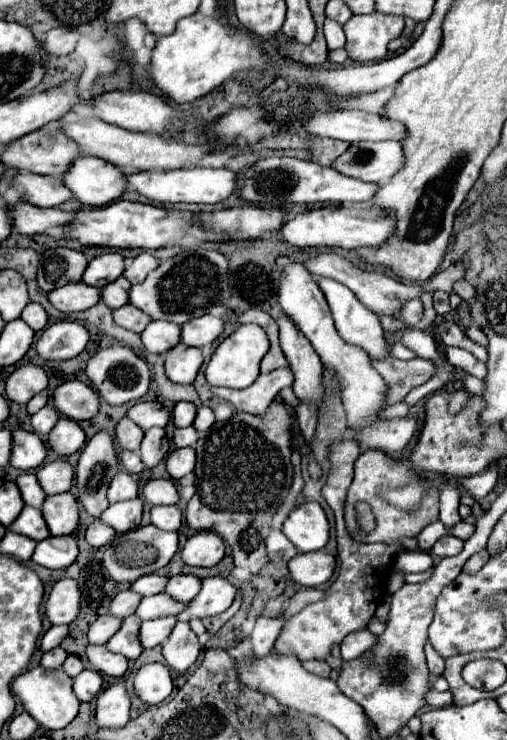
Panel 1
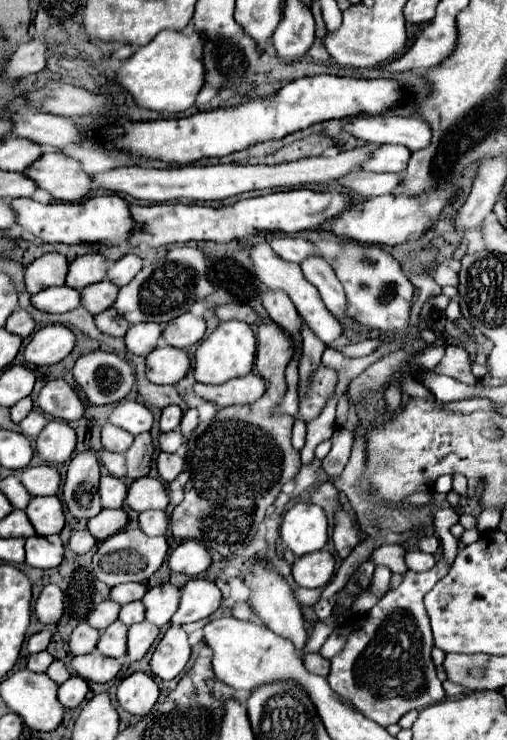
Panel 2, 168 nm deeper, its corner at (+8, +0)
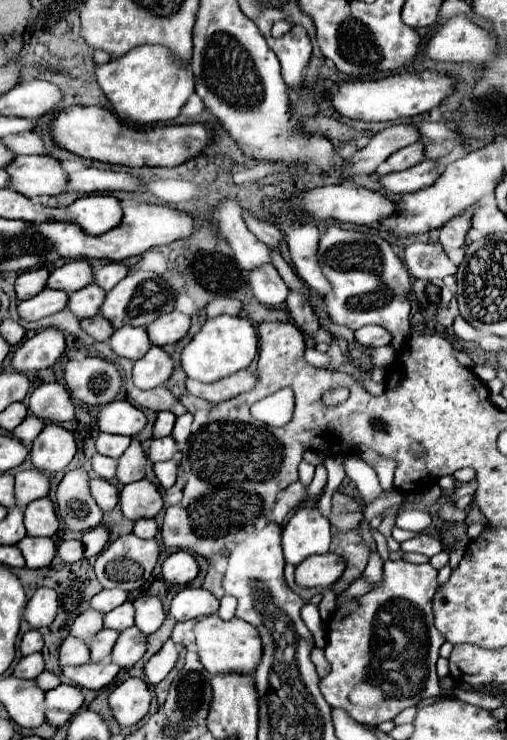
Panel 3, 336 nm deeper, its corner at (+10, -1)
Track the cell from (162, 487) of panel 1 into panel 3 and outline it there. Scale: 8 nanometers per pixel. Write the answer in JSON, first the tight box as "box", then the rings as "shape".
{"box":[120,480,162,520],"shape":[[[144,480],[126,484],[120,492],[120,506],[122,514],[128,520],[142,520],[142,518],[154,518],[162,510],[162,496],[158,488]]]}

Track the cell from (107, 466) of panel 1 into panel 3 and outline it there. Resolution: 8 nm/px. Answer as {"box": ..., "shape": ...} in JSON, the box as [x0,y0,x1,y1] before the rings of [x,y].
{"box":[56,468,102,532],"shape":[[[80,468],[68,472],[56,490],[58,512],[72,532],[88,532],[102,522],[102,510],[90,496],[88,482],[88,472]]]}

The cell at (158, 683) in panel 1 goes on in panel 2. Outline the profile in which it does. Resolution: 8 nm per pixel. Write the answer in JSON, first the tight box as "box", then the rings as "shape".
{"box":[118,673,158,715],"shape":[[[132,673],[118,685],[118,703],[132,715],[146,715],[158,701],[158,685],[148,673]]]}

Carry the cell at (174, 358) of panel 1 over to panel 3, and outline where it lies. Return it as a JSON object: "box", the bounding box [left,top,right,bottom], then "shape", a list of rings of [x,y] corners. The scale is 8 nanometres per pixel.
{"box":[132,346,172,390],"shape":[[[152,346],[140,360],[134,362],[132,380],[140,390],[164,386],[172,374],[172,358],[158,346]]]}

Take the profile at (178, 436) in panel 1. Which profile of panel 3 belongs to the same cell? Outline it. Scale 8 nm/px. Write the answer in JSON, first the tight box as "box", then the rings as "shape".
{"box":[148,436,176,462],"shape":[[[166,436],[166,438],[152,440],[150,450],[148,450],[148,458],[152,462],[164,462],[164,460],[170,460],[174,452],[176,452],[176,442],[172,436]]]}

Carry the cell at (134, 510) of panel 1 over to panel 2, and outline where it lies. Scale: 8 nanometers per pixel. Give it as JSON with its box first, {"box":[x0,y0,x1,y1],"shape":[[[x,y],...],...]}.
{"box":[88,509,128,539],"shape":[[[102,509],[96,517],[88,519],[88,531],[96,537],[96,539],[106,539],[114,533],[118,533],[120,529],[124,529],[128,523],[128,515],[126,511],[120,509]]]}

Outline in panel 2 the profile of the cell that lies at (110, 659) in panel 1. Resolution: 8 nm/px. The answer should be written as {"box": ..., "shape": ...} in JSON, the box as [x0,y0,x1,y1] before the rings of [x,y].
{"box":[72,651,120,683],"shape":[[[94,651],[94,653],[88,653],[88,655],[76,655],[72,659],[72,667],[86,681],[108,683],[118,675],[120,659],[104,657],[98,651]]]}

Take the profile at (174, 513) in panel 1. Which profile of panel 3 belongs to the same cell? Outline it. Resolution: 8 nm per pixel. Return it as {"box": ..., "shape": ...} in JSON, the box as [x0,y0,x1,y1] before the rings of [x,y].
{"box":[134,518,158,538],"shape":[[[150,518],[150,520],[138,520],[134,524],[134,534],[138,538],[156,538],[156,534],[158,534],[158,522],[154,518]]]}

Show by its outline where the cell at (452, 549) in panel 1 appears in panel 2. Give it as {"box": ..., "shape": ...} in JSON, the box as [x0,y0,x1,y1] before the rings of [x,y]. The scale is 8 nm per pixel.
{"box":[418,535,440,553],"shape":[[[426,535],[426,537],[422,537],[420,543],[418,543],[418,549],[424,551],[424,553],[436,553],[438,547],[440,547],[440,541],[438,541],[434,535]]]}

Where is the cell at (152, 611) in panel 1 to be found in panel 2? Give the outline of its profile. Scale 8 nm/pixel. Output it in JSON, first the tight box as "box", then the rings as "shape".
{"box":[120,601,146,625],"shape":[[[132,601],[128,605],[124,605],[120,609],[120,621],[126,623],[126,625],[134,625],[134,623],[140,623],[142,619],[146,617],[146,607],[142,601]]]}

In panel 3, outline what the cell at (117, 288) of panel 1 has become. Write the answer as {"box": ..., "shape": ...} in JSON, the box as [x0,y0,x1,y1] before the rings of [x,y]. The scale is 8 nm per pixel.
{"box":[68,284,106,320],"shape":[[[88,284],[82,290],[76,290],[68,296],[68,310],[80,320],[92,318],[98,314],[104,298],[106,298],[106,292],[100,290],[100,286]]]}

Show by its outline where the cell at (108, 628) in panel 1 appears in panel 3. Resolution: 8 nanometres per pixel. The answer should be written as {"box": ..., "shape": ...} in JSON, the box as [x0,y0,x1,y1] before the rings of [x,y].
{"box":[60,636,90,666],"shape":[[[68,636],[60,646],[60,666],[80,666],[90,662],[90,650],[86,642]]]}

